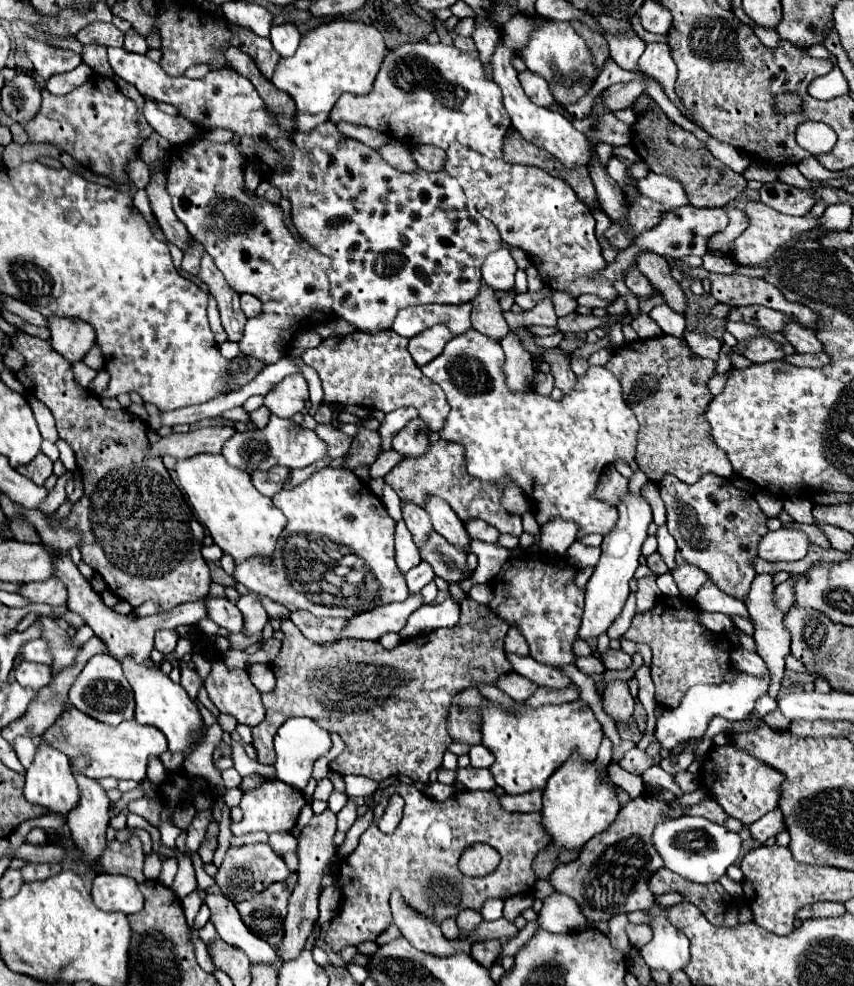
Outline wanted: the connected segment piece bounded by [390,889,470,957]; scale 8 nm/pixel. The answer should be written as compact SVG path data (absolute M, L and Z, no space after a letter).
M398 889L390 897L390 909L400 933L416 949L424 953L436 953L440 957L444 957L446 953L456 953L456 949L464 949L466 953L470 953L468 941L446 941L446 937L440 931L440 925L424 913L412 909Z

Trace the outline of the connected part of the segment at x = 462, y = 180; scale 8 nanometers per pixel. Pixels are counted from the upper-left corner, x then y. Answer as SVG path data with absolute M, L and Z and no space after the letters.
M452 141L450 147L446 149L444 171L450 173L462 185L466 197L474 203L474 207L498 227L500 237L506 245L520 247L530 255L530 261L534 263L542 281L550 289L564 291L572 297L580 297L584 293L594 293L610 303L616 301L618 291L616 291L614 283L600 277L600 271L604 271L606 261L602 257L602 249L594 235L594 217L592 217L590 209L578 199L574 189L564 179L552 177L540 167L512 165L502 159L482 157L480 153L476 153L474 149L468 149L466 145L462 145L458 141Z

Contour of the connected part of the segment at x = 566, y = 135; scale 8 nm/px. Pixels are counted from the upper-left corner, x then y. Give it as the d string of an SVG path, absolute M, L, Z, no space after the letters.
M502 41L496 43L496 49L490 57L492 77L494 77L494 81L498 81L502 93L504 93L504 107L506 107L510 119L512 119L512 127L516 131L520 131L526 137L526 141L532 141L532 143L540 145L542 149L552 153L556 159L560 159L568 169L576 169L580 165L586 165L590 161L590 149L588 149L586 135L576 131L572 121L568 117L564 117L562 113L550 111L546 107L538 107L532 101L528 101L528 95L524 93L524 89L518 81L518 71L510 63L512 57L514 57L514 53Z

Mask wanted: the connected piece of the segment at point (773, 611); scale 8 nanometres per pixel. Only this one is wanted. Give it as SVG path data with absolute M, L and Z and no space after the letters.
M756 575L750 587L750 593L746 597L746 607L750 611L750 618L754 626L754 640L756 643L757 653L766 661L766 665L772 671L772 681L770 681L770 689L768 693L776 699L778 691L780 691L780 683L784 677L784 657L790 653L790 641L788 641L788 631L782 625L784 615L772 605L772 595L774 595L774 587L772 587L772 575Z

